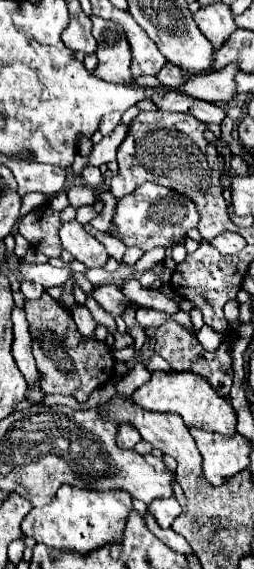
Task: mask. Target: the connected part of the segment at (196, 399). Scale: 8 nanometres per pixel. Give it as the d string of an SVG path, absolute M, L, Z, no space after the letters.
M153 371L151 379L145 385L141 385L137 391L133 391L131 399L147 411L177 413L183 417L187 427L215 431L221 435L235 433L237 417L235 417L235 411L233 411L229 399L219 397L203 377L199 377L191 371Z

